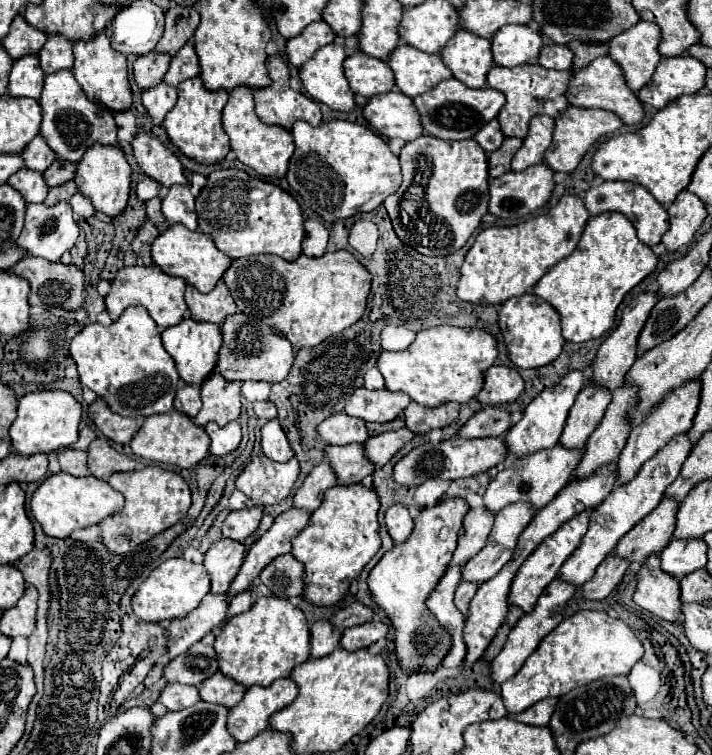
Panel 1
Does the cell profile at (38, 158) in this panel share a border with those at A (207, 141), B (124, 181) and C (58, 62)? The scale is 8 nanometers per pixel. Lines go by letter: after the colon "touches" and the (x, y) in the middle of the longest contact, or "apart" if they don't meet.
A: apart
B: apart
C: apart

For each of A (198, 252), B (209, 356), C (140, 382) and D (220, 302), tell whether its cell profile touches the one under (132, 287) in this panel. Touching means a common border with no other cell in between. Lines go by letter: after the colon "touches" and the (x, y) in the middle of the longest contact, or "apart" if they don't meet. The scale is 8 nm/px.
A: touches (170, 274)
B: touches (174, 324)
C: touches (146, 310)
D: touches (185, 300)

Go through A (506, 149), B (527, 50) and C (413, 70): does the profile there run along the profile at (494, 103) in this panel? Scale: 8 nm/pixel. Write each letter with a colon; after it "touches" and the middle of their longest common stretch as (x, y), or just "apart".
A: apart
B: apart
C: touches (432, 87)

